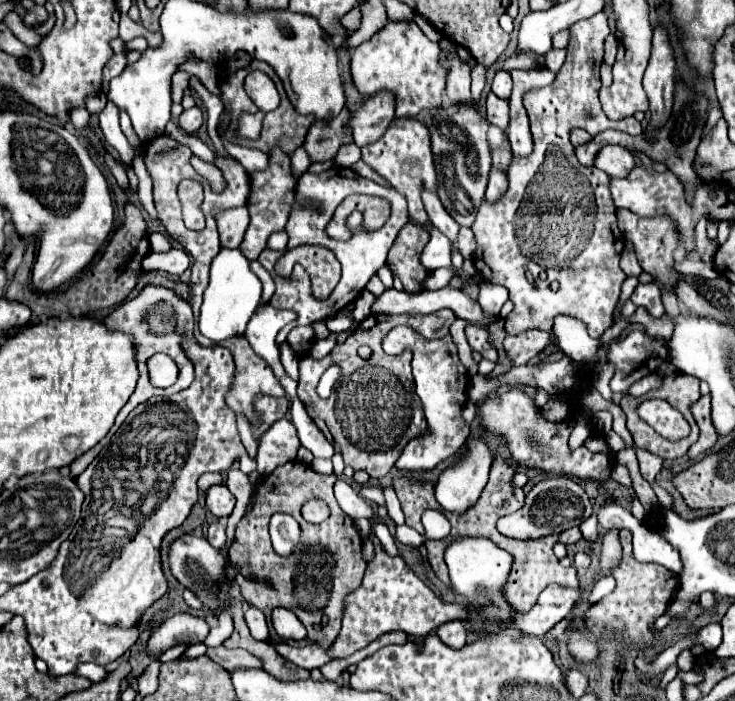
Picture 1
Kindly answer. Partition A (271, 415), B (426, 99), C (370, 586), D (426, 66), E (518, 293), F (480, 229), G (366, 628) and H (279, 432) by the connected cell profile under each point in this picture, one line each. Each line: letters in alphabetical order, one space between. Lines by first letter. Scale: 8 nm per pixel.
A
B D
C G
E F
H

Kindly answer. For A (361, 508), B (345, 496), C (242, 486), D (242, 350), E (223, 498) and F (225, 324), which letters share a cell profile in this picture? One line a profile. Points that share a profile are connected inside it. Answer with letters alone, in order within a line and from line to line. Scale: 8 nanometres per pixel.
A B
C
D
E
F

